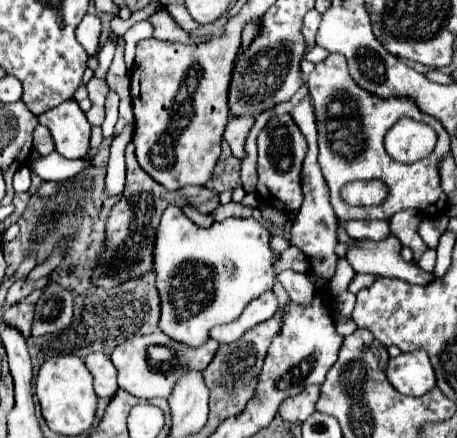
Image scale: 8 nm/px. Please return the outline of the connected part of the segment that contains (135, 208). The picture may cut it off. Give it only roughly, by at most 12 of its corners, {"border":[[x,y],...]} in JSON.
{"border":[[126,146],[126,188],[106,220],[104,290],[152,272],[154,232],[168,204],[212,214],[218,192],[166,192]]}

